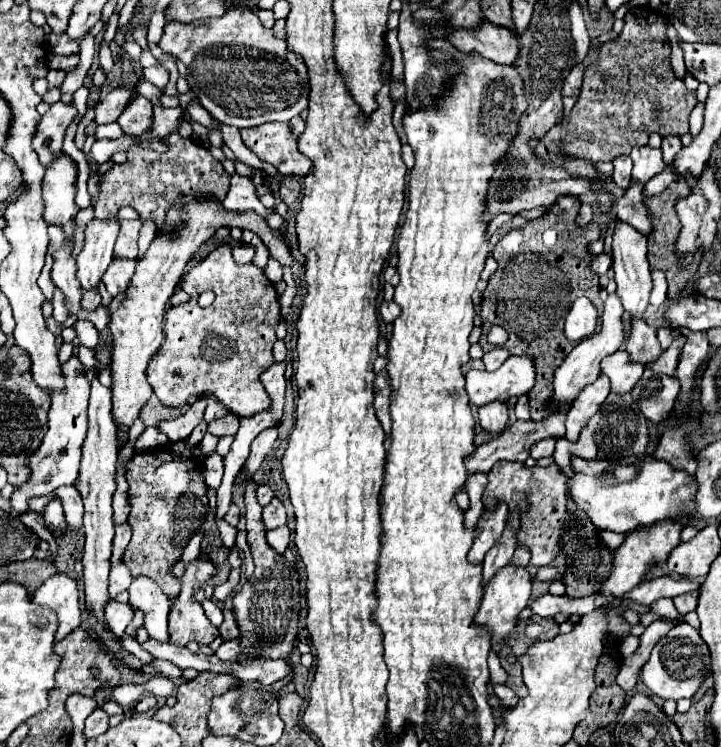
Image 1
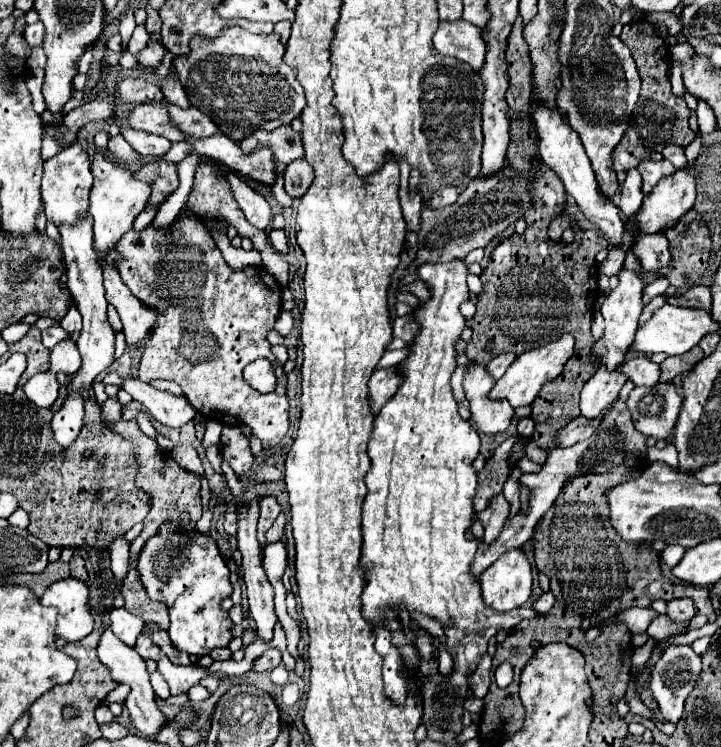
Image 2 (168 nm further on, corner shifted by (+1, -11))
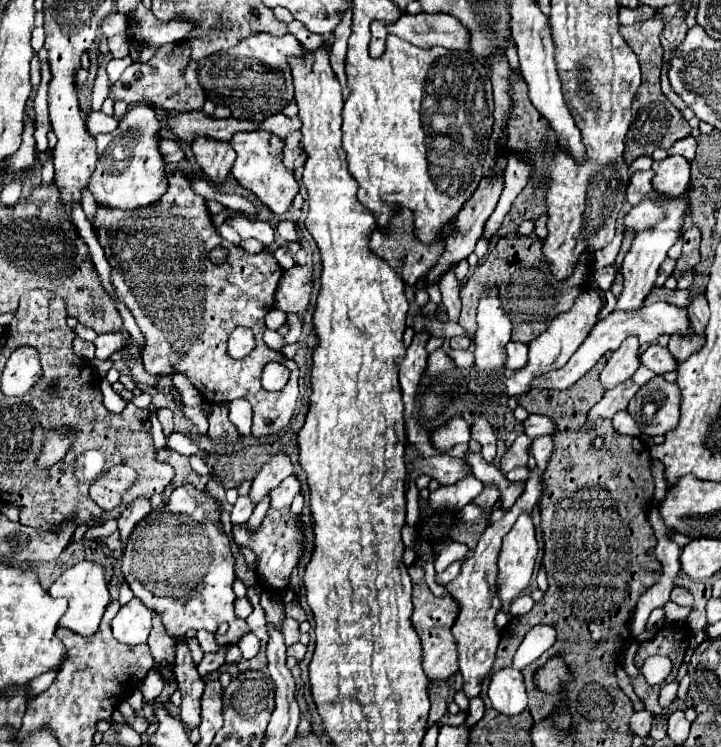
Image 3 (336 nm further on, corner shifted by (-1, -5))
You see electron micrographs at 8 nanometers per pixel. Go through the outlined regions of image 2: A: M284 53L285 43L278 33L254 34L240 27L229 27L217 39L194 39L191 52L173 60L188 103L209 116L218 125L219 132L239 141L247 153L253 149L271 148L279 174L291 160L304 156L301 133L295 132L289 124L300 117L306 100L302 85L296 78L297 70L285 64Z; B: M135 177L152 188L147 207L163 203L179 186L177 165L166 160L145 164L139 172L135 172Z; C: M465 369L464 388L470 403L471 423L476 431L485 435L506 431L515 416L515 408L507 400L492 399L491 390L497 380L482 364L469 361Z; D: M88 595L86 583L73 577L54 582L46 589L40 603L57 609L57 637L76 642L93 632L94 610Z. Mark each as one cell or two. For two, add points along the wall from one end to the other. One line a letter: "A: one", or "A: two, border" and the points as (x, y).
A: two, border (288, 125), (281, 124), (270, 130), (256, 129), (239, 141)
B: one
C: one
D: one

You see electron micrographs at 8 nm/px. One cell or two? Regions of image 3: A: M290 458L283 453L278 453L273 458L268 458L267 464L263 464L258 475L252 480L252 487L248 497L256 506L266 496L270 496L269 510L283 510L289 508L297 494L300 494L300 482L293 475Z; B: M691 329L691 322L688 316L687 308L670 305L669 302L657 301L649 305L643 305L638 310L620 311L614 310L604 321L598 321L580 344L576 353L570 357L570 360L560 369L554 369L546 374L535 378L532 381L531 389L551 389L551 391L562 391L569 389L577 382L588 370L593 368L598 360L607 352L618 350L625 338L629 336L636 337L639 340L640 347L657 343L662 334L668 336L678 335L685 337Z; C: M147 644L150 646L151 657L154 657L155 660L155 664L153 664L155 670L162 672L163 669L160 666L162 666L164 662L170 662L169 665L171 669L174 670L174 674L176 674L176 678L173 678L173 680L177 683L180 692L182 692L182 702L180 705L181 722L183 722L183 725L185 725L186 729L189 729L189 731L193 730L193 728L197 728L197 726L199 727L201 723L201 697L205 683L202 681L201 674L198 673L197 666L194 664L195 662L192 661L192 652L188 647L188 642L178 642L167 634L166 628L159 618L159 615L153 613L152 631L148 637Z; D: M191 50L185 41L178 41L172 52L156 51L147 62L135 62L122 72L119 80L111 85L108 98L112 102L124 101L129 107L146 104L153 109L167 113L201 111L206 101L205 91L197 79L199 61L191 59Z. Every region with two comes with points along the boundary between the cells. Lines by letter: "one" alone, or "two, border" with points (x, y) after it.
A: two, border (292, 475), (287, 476), (269, 494)
B: one
C: two, border (177, 641), (174, 644), (174, 663), (172, 666)
D: one

